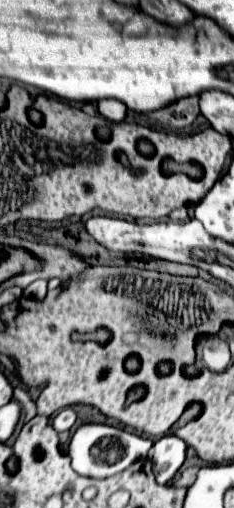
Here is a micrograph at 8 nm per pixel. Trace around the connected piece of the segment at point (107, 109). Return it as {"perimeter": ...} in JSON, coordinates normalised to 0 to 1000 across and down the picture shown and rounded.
{"perimeter":[[[474,193],[466,197],[423,197],[415,201],[415,213],[423,213],[423,224],[432,228],[449,228],[466,236],[491,236],[491,240],[526,236],[534,224],[543,224],[543,209],[526,209],[526,201],[474,197]]]}

